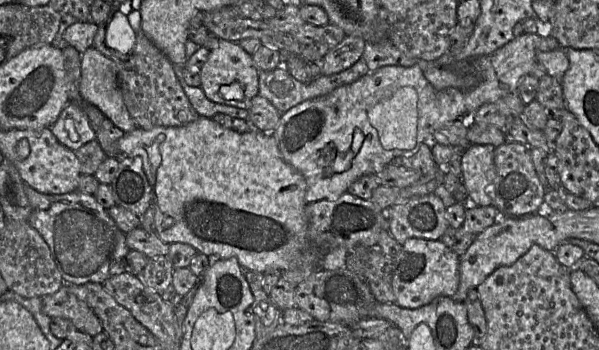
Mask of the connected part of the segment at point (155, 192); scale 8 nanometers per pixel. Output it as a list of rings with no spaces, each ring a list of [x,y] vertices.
[[[94,46],[89,47],[82,53],[79,89],[81,97],[86,102],[97,107],[106,118],[110,119],[118,128],[125,132],[118,140],[118,148],[122,156],[140,159],[144,173],[151,186],[152,205],[155,210],[155,233],[163,242],[167,244],[185,243],[195,248],[198,253],[206,256],[217,255],[221,260],[236,259],[244,271],[274,273],[275,271],[285,271],[301,267],[301,254],[308,245],[308,223],[305,214],[307,183],[303,175],[284,160],[272,134],[255,129],[239,133],[232,128],[222,127],[212,118],[202,116],[193,122],[178,127],[139,128],[131,118],[124,103],[115,62],[99,52]]]

